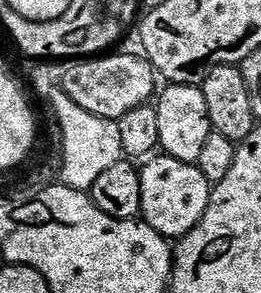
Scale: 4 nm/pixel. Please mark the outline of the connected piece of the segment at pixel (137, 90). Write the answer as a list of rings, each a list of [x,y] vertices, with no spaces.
[[[138,53],[101,56],[99,59],[80,59],[58,79],[58,86],[74,99],[83,110],[100,116],[102,119],[116,123],[132,109],[145,104],[150,96],[155,96],[158,73],[147,56]]]

